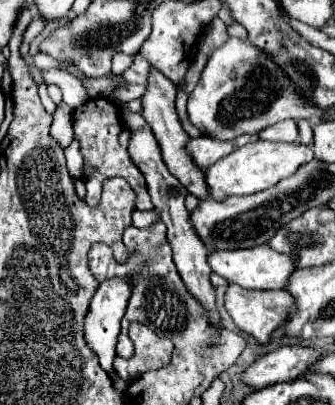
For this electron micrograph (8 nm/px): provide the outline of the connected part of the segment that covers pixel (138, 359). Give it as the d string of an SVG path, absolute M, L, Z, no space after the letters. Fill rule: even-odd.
M139 325L139 327L141 327L141 333L139 333L141 347L135 347L135 353L131 359L115 359L113 363L113 369L121 375L123 381L133 381L149 369L163 367L171 359L173 343L169 339L157 337L145 325Z

